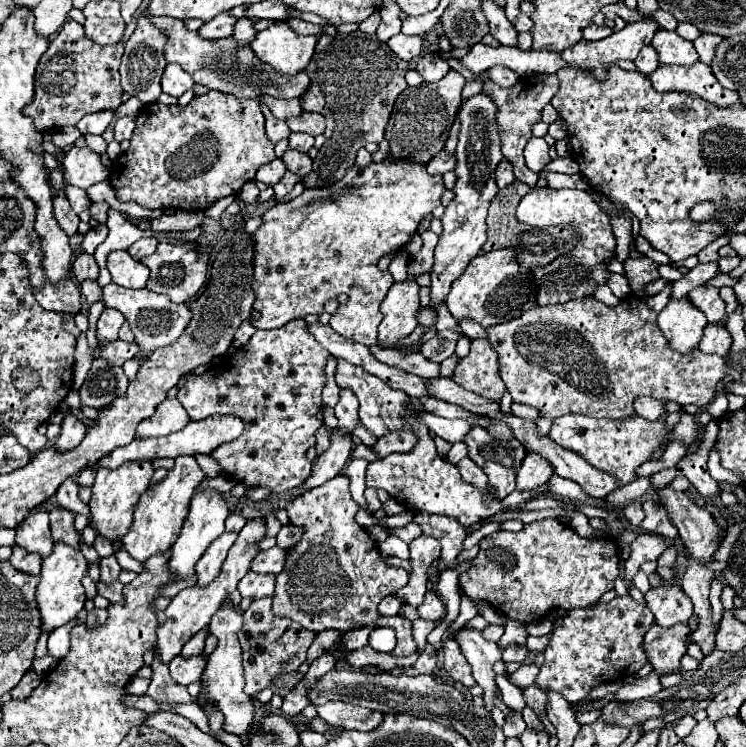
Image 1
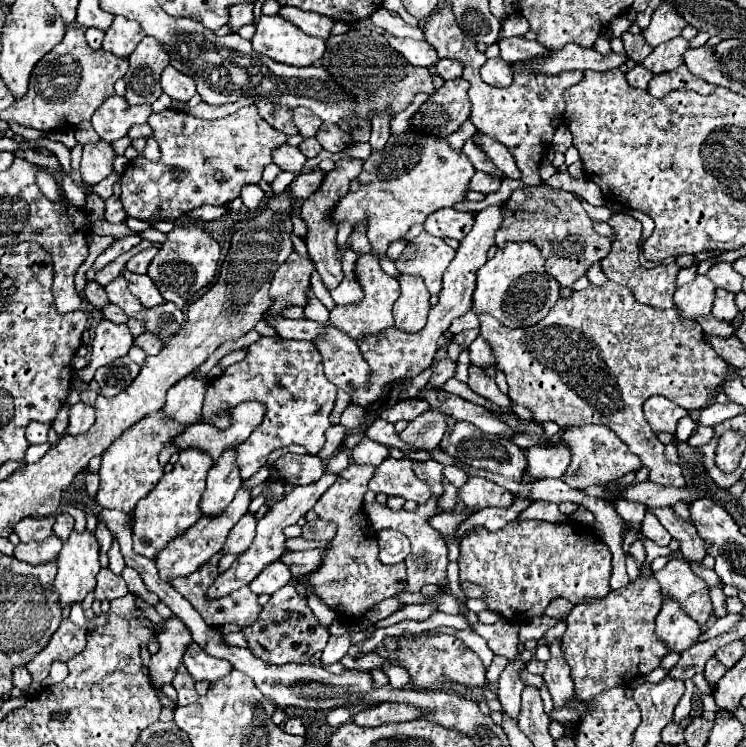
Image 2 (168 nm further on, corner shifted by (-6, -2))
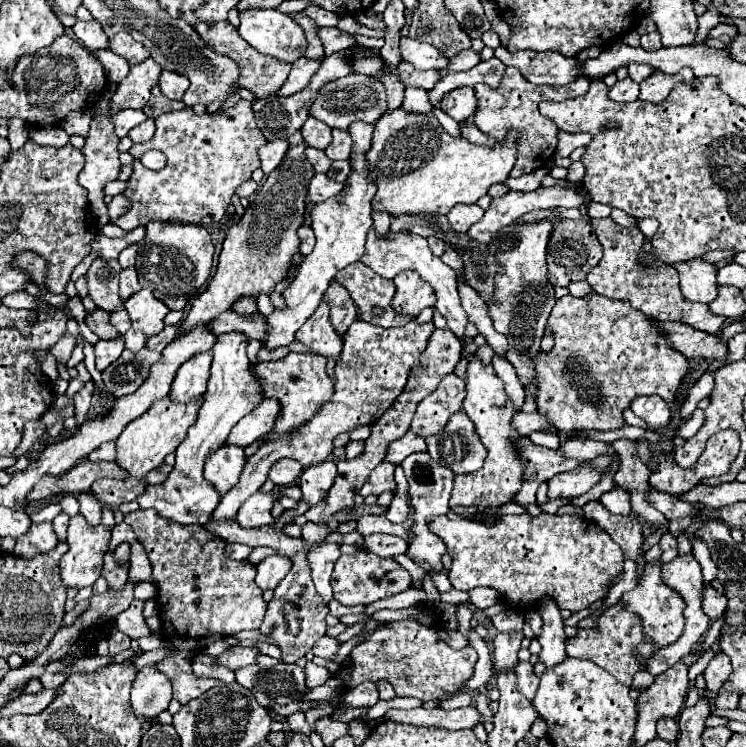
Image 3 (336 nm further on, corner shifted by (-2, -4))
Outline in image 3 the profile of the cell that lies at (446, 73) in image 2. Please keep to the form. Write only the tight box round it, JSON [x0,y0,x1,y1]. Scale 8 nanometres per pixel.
[445,50,479,72]

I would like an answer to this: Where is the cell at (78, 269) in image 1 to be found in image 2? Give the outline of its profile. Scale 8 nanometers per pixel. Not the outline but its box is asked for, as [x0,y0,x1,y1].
[85,282,109,312]

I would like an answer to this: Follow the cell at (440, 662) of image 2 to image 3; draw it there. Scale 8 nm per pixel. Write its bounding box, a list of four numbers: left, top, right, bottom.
[337,618,477,702]

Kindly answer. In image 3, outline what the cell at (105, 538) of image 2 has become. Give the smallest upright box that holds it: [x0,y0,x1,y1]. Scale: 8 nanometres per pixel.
[77,492,101,526]

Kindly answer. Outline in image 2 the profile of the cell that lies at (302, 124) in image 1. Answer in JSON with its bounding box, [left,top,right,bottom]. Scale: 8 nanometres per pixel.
[317,124,351,152]

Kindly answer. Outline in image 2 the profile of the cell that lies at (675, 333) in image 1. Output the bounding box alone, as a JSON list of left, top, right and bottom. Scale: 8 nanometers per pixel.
[675,276,715,318]

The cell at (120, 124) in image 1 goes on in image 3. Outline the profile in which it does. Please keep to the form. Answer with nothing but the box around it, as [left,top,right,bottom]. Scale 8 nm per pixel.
[129,120,155,142]

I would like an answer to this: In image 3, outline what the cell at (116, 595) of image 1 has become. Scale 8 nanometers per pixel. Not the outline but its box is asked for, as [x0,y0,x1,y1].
[101,554,129,592]

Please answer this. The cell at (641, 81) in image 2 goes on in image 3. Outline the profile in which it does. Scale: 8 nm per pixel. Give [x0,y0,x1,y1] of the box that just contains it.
[609,78,639,102]

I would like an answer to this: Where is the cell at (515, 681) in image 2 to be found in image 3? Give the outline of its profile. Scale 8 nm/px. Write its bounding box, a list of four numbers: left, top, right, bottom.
[493,634,523,674]

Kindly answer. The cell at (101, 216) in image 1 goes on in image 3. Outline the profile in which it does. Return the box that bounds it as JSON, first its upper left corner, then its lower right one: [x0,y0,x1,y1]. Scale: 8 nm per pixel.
[107,194,129,222]

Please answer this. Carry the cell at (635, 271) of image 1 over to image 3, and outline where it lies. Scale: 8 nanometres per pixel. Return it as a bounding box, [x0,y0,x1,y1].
[585,216,725,334]

